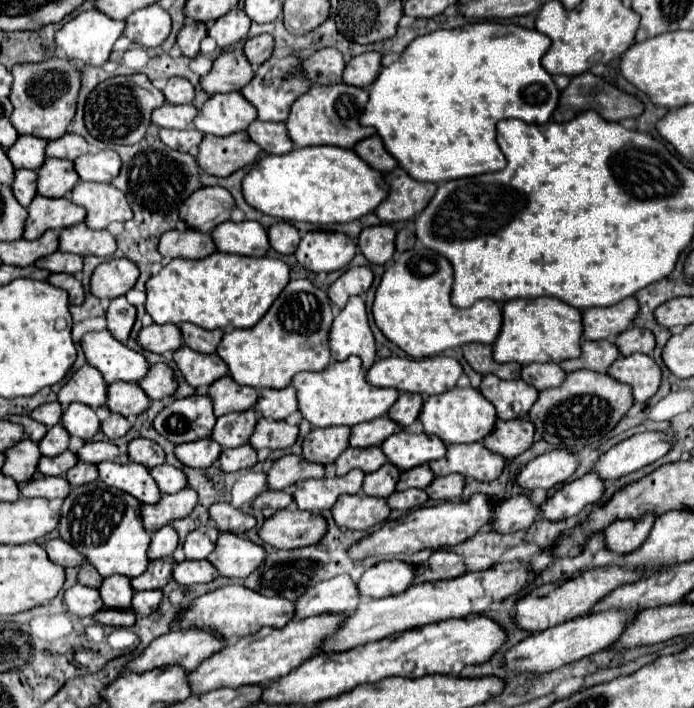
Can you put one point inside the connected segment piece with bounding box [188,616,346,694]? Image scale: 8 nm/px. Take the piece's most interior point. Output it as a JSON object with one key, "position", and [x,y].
{"position":[269,654]}

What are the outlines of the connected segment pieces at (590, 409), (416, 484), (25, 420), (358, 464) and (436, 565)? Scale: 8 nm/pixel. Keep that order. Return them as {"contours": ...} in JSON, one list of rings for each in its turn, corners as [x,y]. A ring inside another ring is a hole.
{"contours":[[[[576,370],[566,374],[562,386],[540,390],[528,418],[538,436],[554,448],[570,448],[580,452],[586,446],[602,442],[602,438],[606,438],[606,434],[620,422],[632,404],[634,398],[630,396],[630,388],[626,388],[626,384],[618,384],[618,380],[610,380],[610,376],[592,370]]],[[[422,464],[422,466],[414,468],[414,470],[404,470],[400,474],[396,490],[402,492],[402,490],[408,490],[408,488],[426,488],[432,480],[434,480],[434,474],[430,472],[430,466]]],[[[10,416],[8,420],[14,422],[14,424],[20,424],[24,428],[24,436],[30,438],[32,442],[40,442],[46,434],[46,426],[38,424],[36,420],[30,420],[28,416]]],[[[378,446],[372,448],[348,448],[346,452],[342,452],[342,456],[338,456],[336,464],[336,476],[344,476],[350,470],[358,468],[362,472],[374,472],[380,466],[386,464],[386,456]]],[[[436,550],[436,552],[432,552],[432,556],[426,562],[422,562],[416,568],[414,584],[450,580],[456,576],[462,576],[464,572],[466,572],[466,568],[464,568],[462,556],[458,556],[450,550]]]]}

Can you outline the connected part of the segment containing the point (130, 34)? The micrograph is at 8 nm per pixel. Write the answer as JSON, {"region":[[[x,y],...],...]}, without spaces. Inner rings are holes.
{"region":[[[156,4],[136,10],[126,18],[124,36],[146,48],[160,46],[170,34],[170,16]]]}

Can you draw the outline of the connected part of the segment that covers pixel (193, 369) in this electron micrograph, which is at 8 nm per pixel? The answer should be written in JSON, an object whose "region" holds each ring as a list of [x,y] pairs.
{"region":[[[186,346],[178,348],[174,352],[174,362],[178,366],[178,370],[182,372],[184,380],[192,386],[210,386],[212,382],[216,382],[218,378],[226,376],[226,364],[222,364],[222,360],[216,354],[200,354],[194,352]]]}

